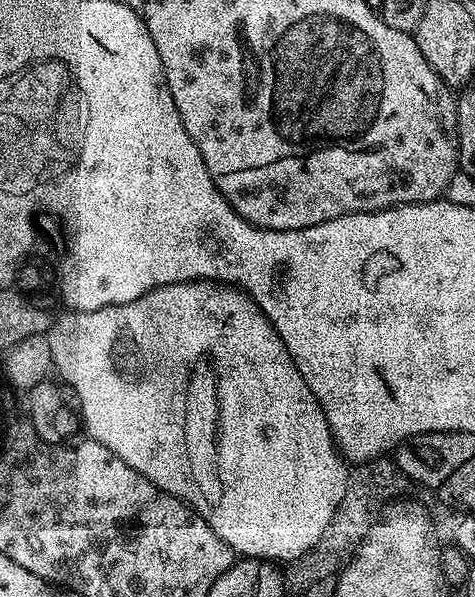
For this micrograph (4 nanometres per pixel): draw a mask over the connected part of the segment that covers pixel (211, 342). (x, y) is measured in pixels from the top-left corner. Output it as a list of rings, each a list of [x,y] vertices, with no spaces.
[[[199,280],[168,284],[132,300],[128,304],[105,306],[99,310],[70,310],[53,319],[48,331],[52,348],[53,369],[59,374],[61,381],[72,385],[80,392],[83,408],[80,422],[93,441],[104,444],[128,468],[136,468],[140,476],[152,480],[156,488],[176,496],[189,505],[191,510],[209,524],[212,532],[233,548],[235,555],[247,558],[264,558],[275,563],[294,562],[302,558],[318,541],[326,538],[323,531],[335,504],[346,492],[348,466],[330,434],[330,425],[325,412],[320,408],[316,396],[312,396],[312,388],[304,384],[304,376],[296,368],[288,348],[284,348],[284,340],[274,330],[274,326],[264,316],[262,309],[245,290],[215,280]]]

